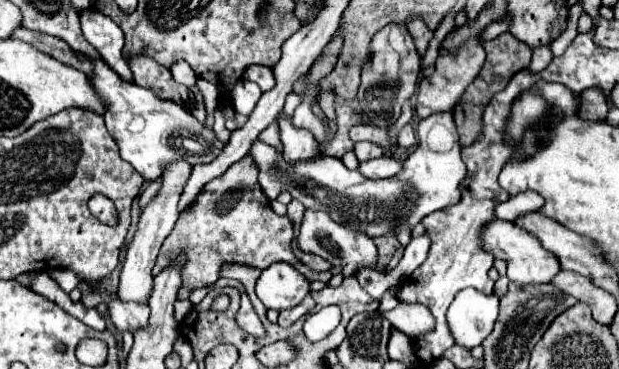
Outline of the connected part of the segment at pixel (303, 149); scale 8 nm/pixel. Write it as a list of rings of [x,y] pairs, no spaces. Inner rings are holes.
[[[286,114],[278,116],[278,128],[280,128],[280,140],[282,140],[282,154],[286,160],[310,160],[320,152],[320,144],[314,140],[312,132],[304,128],[296,128],[292,124],[292,118]]]

